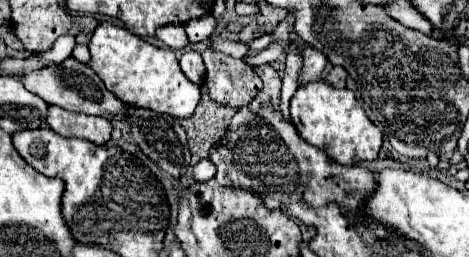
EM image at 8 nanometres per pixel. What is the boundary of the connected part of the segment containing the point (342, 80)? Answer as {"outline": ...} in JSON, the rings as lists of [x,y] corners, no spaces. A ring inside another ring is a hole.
{"outline":[[[332,67],[326,81],[332,83],[334,87],[346,87],[346,71],[344,71],[344,67]]]}

